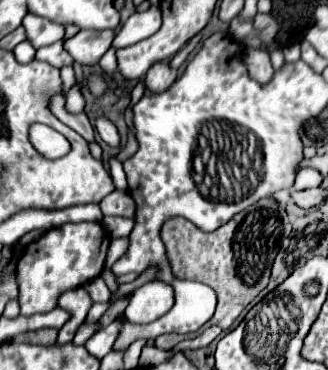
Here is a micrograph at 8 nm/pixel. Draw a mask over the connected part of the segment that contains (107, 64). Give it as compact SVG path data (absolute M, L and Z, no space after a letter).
M110 48L104 56L102 56L102 60L100 60L100 68L104 70L104 74L108 74L108 76L116 76L116 72L118 72L118 64L116 64L116 56L114 56L114 48Z

